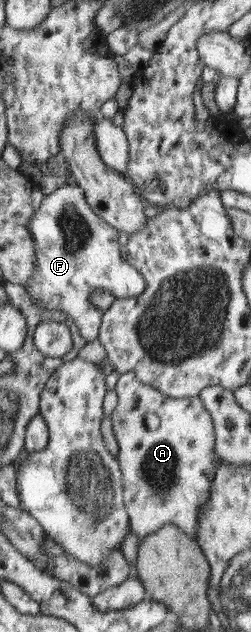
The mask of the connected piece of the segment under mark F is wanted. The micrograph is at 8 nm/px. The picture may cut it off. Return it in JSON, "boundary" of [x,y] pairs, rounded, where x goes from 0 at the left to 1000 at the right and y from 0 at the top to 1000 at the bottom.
{"boundary":[[[291,286],[179,309],[171,323],[155,324],[131,343],[120,364],[139,380],[143,422],[120,445],[92,453],[143,484],[191,492],[239,491],[255,498],[303,508],[335,535],[371,540],[390,533],[390,517],[402,514],[398,511],[343,511],[343,492],[359,492],[351,489],[359,464],[390,454],[422,454],[462,472],[558,467],[582,454],[570,434],[538,421],[486,410],[478,388],[470,388],[470,366],[458,358],[414,350],[363,329],[335,301]]]}

